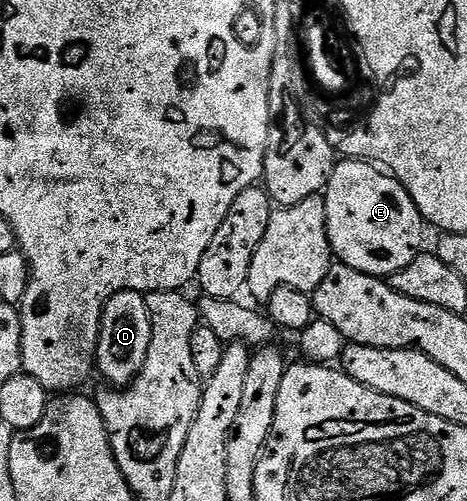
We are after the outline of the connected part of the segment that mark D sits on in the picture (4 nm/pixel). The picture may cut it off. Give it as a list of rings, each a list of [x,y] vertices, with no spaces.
[[[118,292],[103,308],[99,327],[99,345],[95,348],[97,372],[111,386],[126,386],[145,364],[150,348],[150,314],[147,298],[141,292]]]

